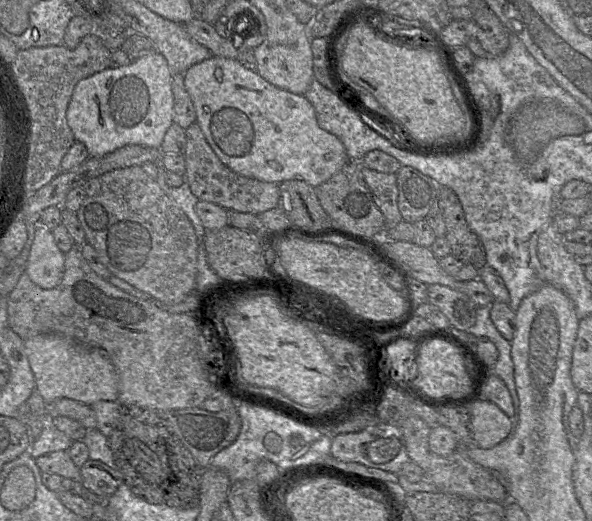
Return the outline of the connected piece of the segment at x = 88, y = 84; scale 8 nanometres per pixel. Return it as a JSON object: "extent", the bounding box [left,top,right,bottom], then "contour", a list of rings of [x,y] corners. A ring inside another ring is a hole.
{"extent":[66,50,173,157],"contour":[[[154,50],[128,65],[107,68],[81,79],[66,111],[75,141],[85,145],[90,157],[101,157],[133,144],[160,148],[173,123],[172,75],[165,57]]]}

